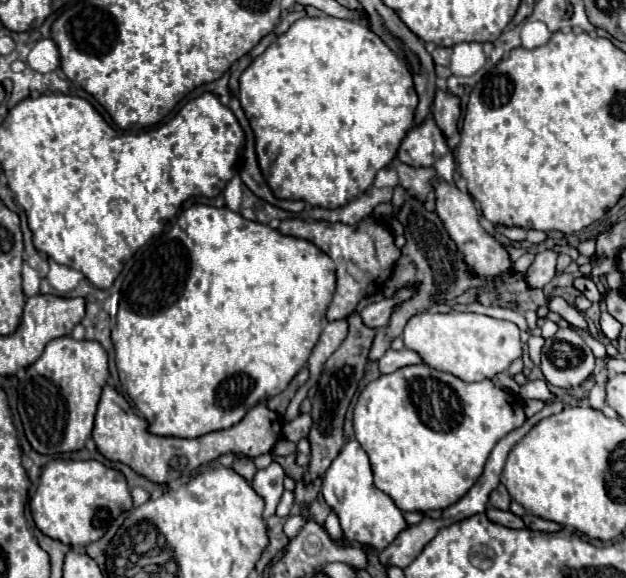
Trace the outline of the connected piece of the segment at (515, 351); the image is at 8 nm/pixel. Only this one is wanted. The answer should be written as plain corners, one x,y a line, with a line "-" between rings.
473,312
415,314
405,326
403,340
407,348
421,354
425,364
449,372
465,382
479,382
483,378
493,378
495,374
507,370
511,362
521,358
523,354
517,324

